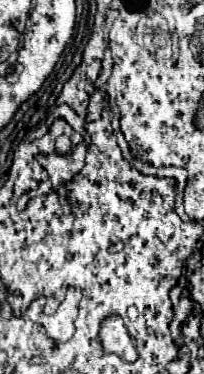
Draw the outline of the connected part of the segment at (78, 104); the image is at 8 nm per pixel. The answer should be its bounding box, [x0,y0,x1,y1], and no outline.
[50,71,95,117]

